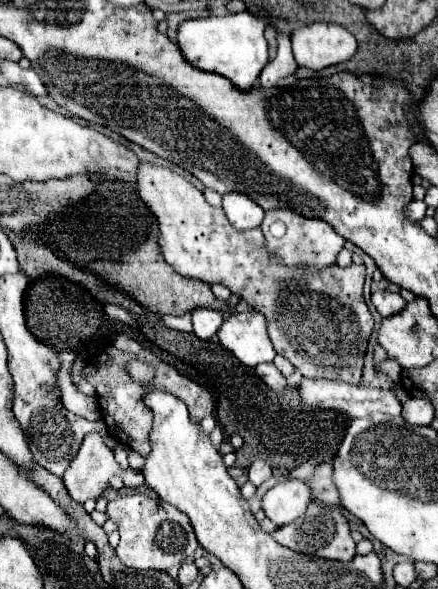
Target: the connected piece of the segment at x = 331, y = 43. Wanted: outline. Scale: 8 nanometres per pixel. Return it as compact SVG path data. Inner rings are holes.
M313 22L291 34L295 62L303 68L323 70L349 60L357 50L355 36L339 24Z

